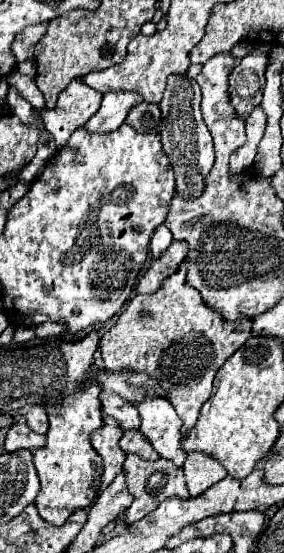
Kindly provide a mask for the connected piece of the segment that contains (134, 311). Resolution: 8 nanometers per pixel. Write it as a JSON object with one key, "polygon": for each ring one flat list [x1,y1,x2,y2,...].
{"polygon":[[183,259,177,271,169,275,155,293,135,295,115,319,109,341,107,337,101,341,107,371,137,371,157,381,183,421,183,437,195,425,199,409,209,399,215,373,247,341,253,329,251,319,227,321,219,311,205,307,201,293,187,285,187,267,189,259]]}

